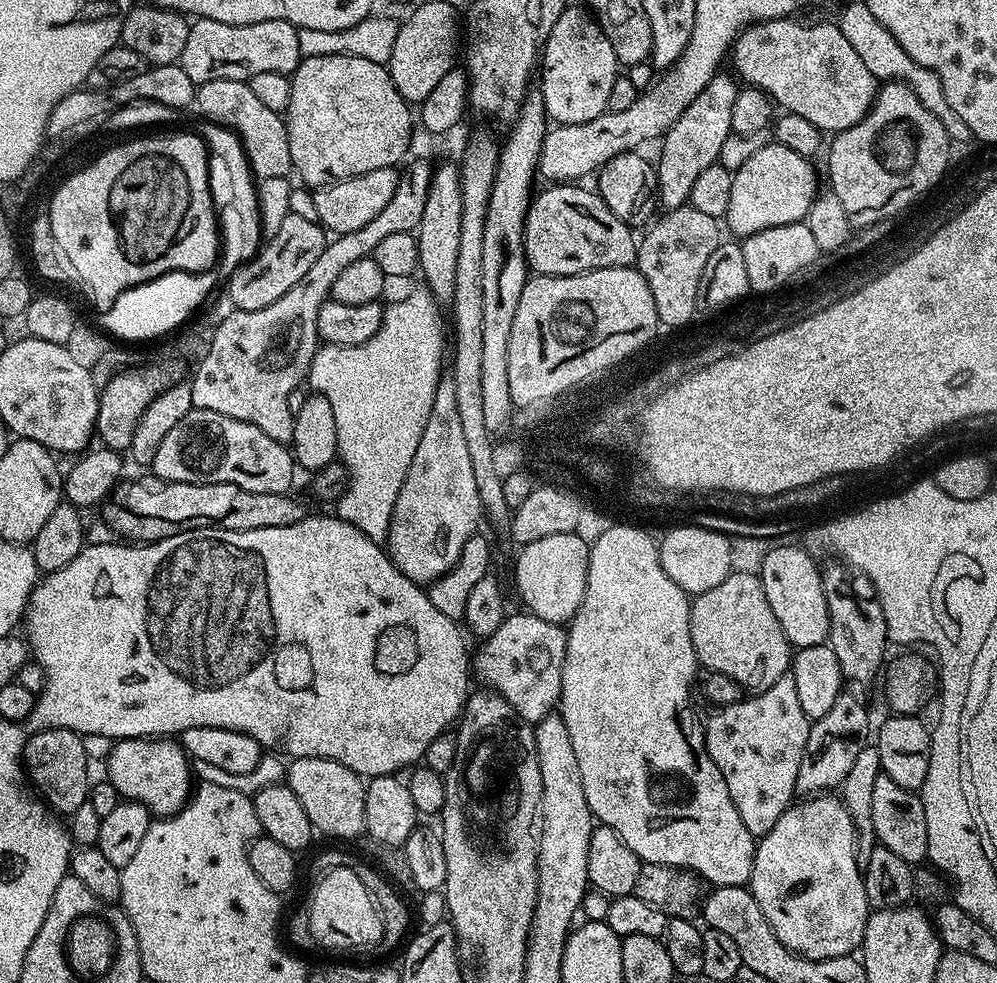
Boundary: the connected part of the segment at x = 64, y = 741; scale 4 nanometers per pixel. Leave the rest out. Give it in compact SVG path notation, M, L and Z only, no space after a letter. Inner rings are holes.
M51 728L31 733L28 745L24 747L22 763L26 769L27 779L49 809L57 813L71 814L74 810L78 810L78 806L88 802L90 761L82 748L80 738L79 732L71 732L65 728Z

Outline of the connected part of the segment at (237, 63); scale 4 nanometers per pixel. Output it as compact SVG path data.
M213 20L191 21L186 34L186 47L179 58L179 66L190 74L198 86L214 82L218 78L247 81L254 74L282 74L288 76L296 71L301 62L298 50L298 29L285 20L267 20L234 26Z

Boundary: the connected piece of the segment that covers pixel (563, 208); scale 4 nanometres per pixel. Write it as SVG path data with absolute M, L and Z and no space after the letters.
M556 182L545 192L537 191L532 197L532 204L528 207L528 213L526 214L526 222L524 223L524 253L528 259L528 267L533 273L541 276L573 276L579 272L589 272L595 268L626 268L636 263L636 249L638 247L637 237L632 237L633 229L626 222L622 222L622 218L616 217L615 214L610 211L610 206L606 206L606 202L600 197L599 191L593 190L592 192L588 188L580 188L584 186L577 186L572 182Z

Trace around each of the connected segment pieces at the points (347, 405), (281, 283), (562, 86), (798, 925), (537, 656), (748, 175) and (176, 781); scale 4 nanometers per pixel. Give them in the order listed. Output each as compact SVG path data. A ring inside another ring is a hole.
M412 292L405 300L384 308L382 326L378 326L378 334L374 334L370 342L349 348L324 344L317 347L308 367L307 387L324 396L326 402L330 402L330 410L334 410L334 422L338 425L338 460L348 470L348 485L335 501L335 515L377 542L383 541L390 530L394 502L398 502L406 470L410 470L410 462L414 462L414 450L418 450L422 430L426 430L426 418L430 418L436 387L442 379L440 367L446 364L444 324L440 321L439 307L431 292Z
M288 216L278 229L278 234L267 237L259 252L227 277L231 307L238 312L249 312L262 310L262 306L270 306L270 302L278 302L278 298L282 298L282 294L286 294L290 286L306 278L306 270L310 270L310 266L318 262L318 254L322 254L325 243L325 229L317 221Z
M569 6L564 9L544 40L538 61L538 91L544 99L544 111L548 113L549 121L556 124L590 122L590 118L598 118L608 111L610 90L618 75L610 39L597 21L581 8Z
M813 794L793 803L774 822L774 830L759 837L750 891L774 934L791 952L825 960L855 953L863 945L870 909L862 870L856 861L856 827L839 795Z
M519 610L505 615L502 626L493 636L487 637L480 649L475 649L470 660L470 668L480 679L481 685L494 688L510 702L513 713L529 722L539 722L543 716L553 715L554 709L560 703L560 687L562 686L562 672L568 646L568 633L561 625L546 622L542 618L532 615L527 610Z
M766 142L757 152L750 154L750 158L746 158L746 162L742 162L742 166L732 174L730 206L723 217L727 231L729 228L736 238L743 238L750 234L758 234L758 230L770 230L770 226L801 223L818 195L816 172L812 169L812 164L813 161L809 157L794 154L794 150L786 150L786 146L775 142Z
M172 738L118 740L106 759L106 779L118 789L121 797L146 806L153 817L163 818L180 812L194 791L190 757Z

